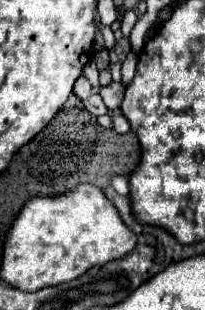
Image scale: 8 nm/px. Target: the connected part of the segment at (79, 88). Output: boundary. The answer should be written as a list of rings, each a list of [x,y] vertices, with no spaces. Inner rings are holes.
[[[80,76],[80,78],[76,80],[76,84],[74,84],[74,94],[76,94],[78,98],[86,100],[86,98],[88,98],[92,92],[94,92],[94,90],[92,90],[90,82],[88,82],[84,76]]]

